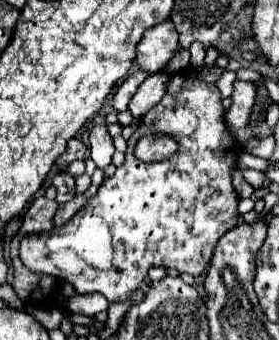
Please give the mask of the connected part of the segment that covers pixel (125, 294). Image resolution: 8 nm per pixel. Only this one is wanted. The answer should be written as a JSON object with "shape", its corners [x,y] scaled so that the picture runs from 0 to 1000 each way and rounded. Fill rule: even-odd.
{"shape":[[[674,209],[616,221],[595,279],[523,332],[516,368],[545,350],[538,362],[556,391],[620,394],[645,424],[645,450],[581,479],[509,479],[480,462],[480,421],[502,403],[502,385],[487,385],[459,409],[444,485],[430,485],[401,521],[373,526],[344,574],[323,579],[237,662],[208,674],[194,668],[186,679],[93,691],[72,709],[72,768],[115,803],[222,815],[272,850],[272,862],[358,862],[394,891],[466,891],[473,862],[516,838],[538,785],[631,791],[695,815],[717,809],[746,785],[781,703],[853,662],[853,574],[832,550],[824,503],[846,485],[860,421],[803,368],[803,315],[789,291],[796,279],[774,250],[688,232]]]}

